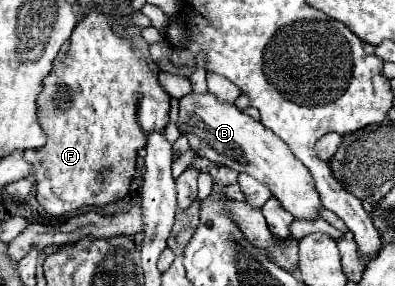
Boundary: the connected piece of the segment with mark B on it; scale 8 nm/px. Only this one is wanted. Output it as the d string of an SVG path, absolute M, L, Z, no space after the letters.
M190 92L180 98L180 114L178 114L178 130L190 142L190 148L216 164L224 164L236 172L246 172L260 182L268 184L272 194L280 200L280 204L294 216L294 218L316 218L320 198L314 190L314 182L310 172L298 162L290 148L274 136L268 128L260 122L252 120L248 114L238 110L230 102L218 100L210 92Z

